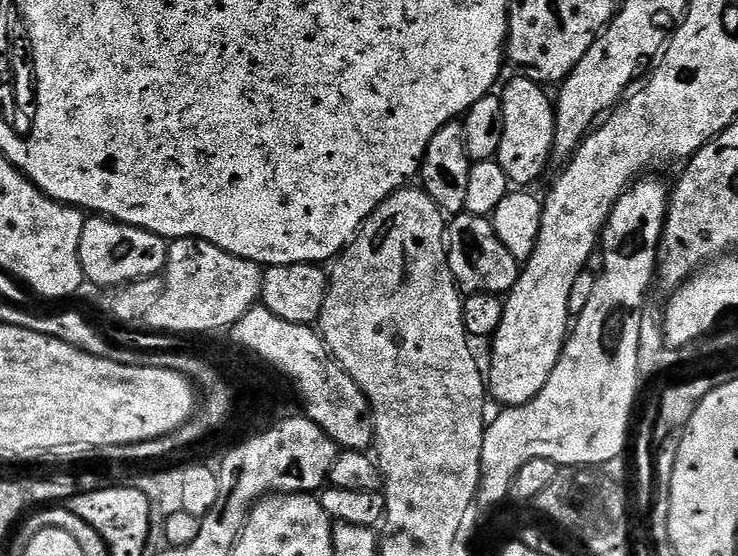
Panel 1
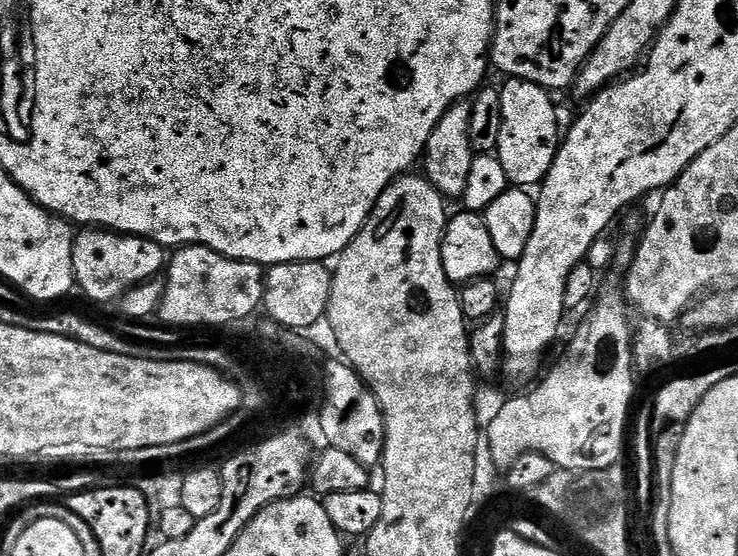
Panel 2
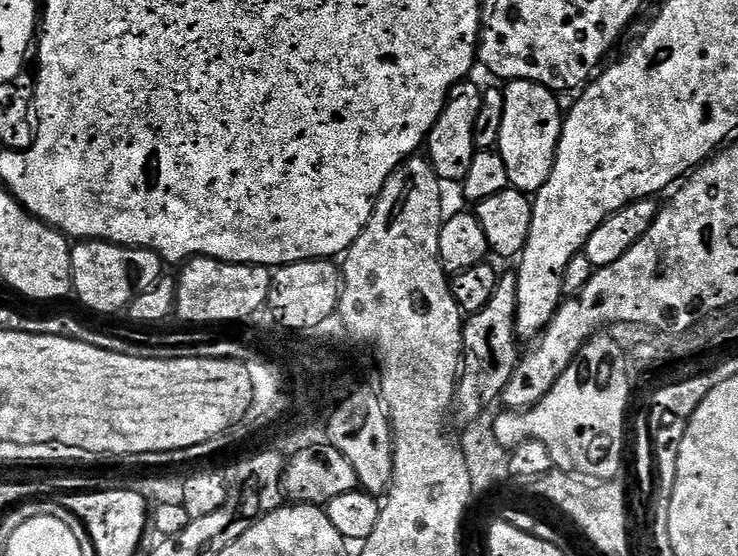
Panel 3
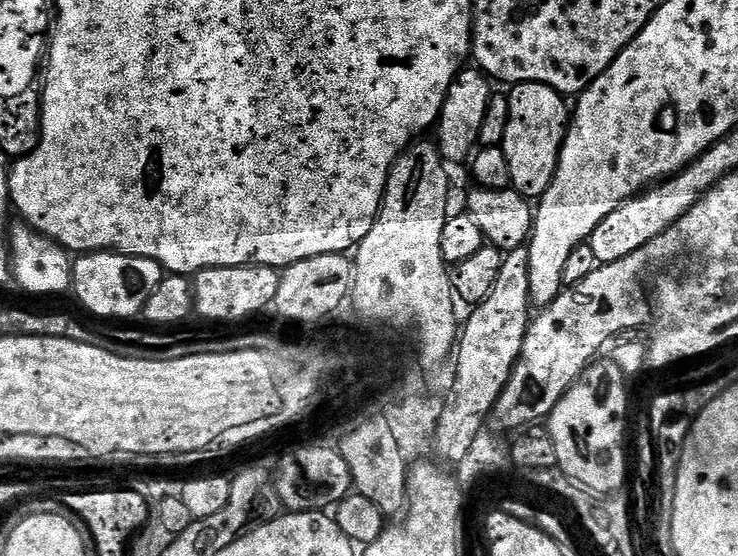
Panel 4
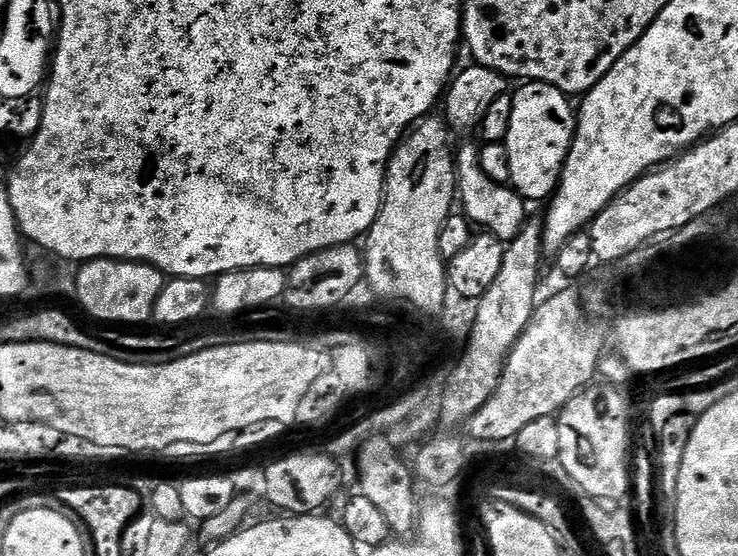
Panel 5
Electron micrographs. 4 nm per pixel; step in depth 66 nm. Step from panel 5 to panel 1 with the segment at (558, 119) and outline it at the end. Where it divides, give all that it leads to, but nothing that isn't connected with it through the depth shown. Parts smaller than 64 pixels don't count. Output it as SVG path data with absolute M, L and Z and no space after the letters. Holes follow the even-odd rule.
M523 74L505 86L500 96L502 102L502 146L498 146L496 163L502 166L509 185L532 186L536 179L548 168L548 160L553 159L552 147L556 133L556 109L553 97L547 96L545 89L535 84Z

